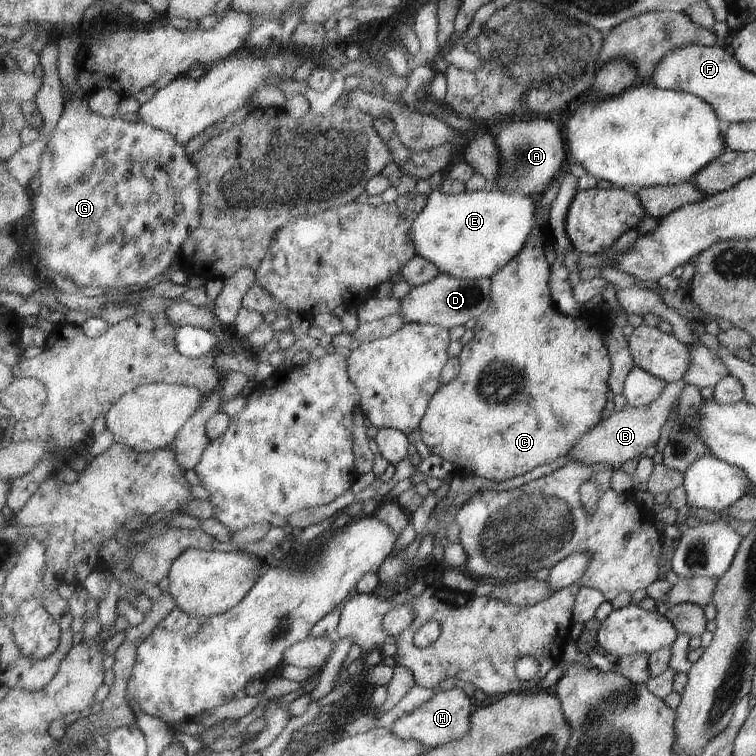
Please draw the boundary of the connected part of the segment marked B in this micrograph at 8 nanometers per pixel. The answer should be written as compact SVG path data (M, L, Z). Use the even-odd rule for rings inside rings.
M682 379L678 382L667 383L659 397L653 400L649 406L633 407L628 405L623 411L613 410L596 428L580 439L580 442L569 454L570 460L589 465L604 463L614 467L627 462L627 460L633 460L637 456L640 457L647 448L653 447L659 440L661 428L667 422L671 409L679 405L680 395L685 386L686 383Z

